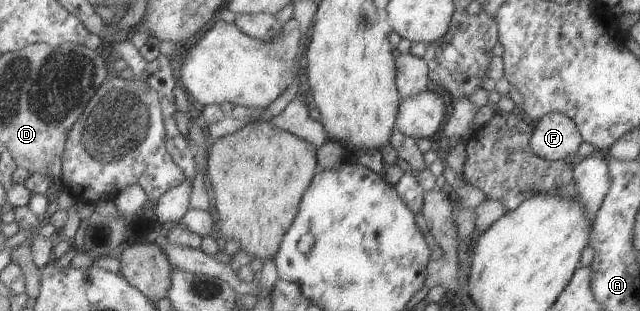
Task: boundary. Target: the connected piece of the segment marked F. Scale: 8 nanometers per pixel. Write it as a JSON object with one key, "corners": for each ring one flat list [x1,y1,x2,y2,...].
{"corners":[[560,112,545,113,532,125,530,149,545,160,569,160,583,141,574,122]]}

